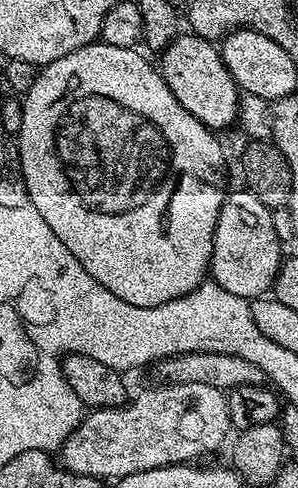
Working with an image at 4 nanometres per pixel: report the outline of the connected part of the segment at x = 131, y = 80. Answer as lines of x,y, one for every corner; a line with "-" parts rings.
94,43
84,45
79,51
71,51
71,55
63,55
63,59
55,59
50,65
38,72
35,83
29,92
24,94
25,106
21,109
21,134
17,137
17,149
21,152
21,177
25,180
25,193
28,204
32,205
55,235
63,242
63,247
83,263
83,271
98,281
111,295
119,295
123,303
131,303
135,307
159,307
171,299
179,299
191,291
195,291
206,280
213,259
213,240
215,227
219,219
219,211
227,196
225,189
225,153
217,142
218,134
208,129
167,87
160,72
136,48
124,49

